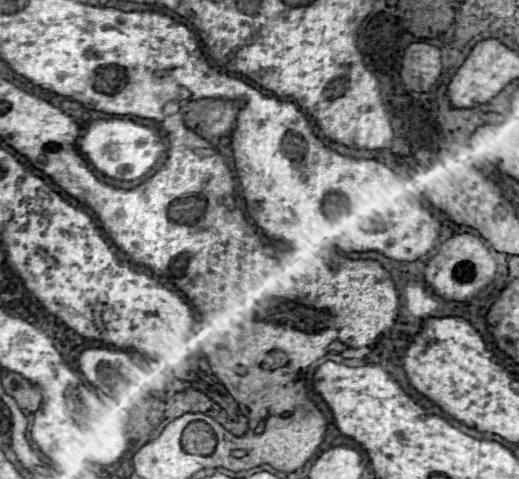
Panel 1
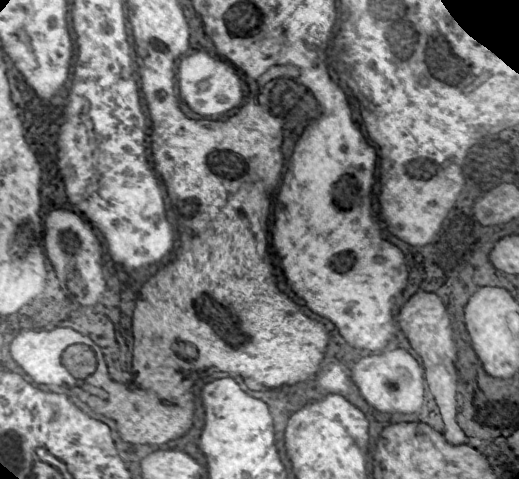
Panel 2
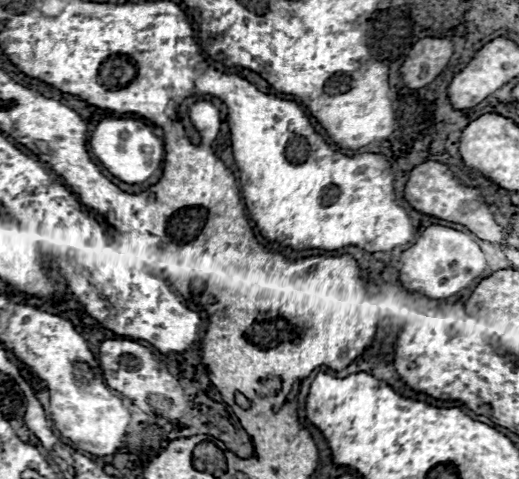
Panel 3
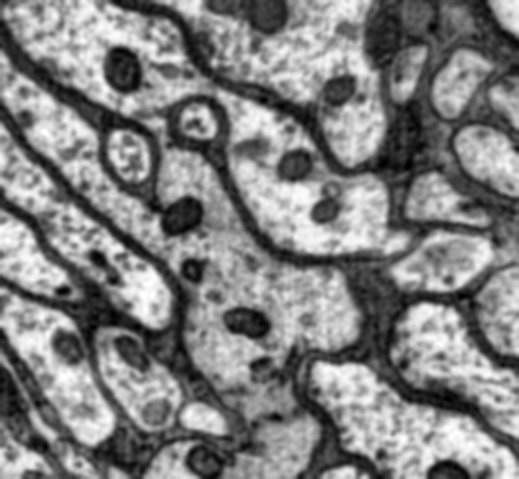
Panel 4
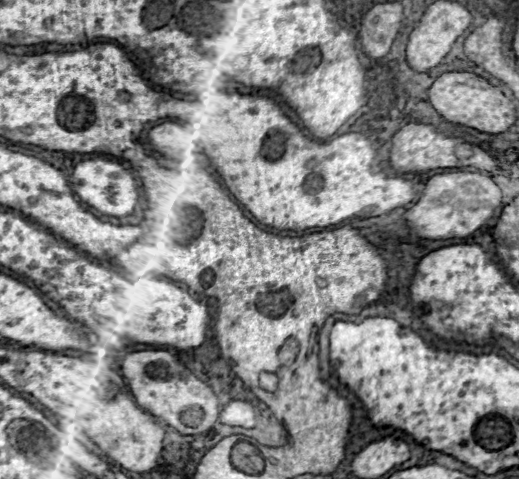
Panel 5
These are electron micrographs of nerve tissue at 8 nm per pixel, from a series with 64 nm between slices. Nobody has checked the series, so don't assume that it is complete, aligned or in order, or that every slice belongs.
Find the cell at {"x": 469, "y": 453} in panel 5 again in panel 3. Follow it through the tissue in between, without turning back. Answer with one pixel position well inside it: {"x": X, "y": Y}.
{"x": 401, "y": 447}

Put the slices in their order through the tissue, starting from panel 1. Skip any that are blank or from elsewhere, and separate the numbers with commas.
1, 2, 3, 5, 4

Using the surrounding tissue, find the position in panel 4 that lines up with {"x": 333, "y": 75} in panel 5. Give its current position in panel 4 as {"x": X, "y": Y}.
{"x": 363, "y": 109}

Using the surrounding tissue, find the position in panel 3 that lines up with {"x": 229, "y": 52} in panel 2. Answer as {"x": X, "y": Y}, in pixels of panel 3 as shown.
{"x": 123, "y": 104}

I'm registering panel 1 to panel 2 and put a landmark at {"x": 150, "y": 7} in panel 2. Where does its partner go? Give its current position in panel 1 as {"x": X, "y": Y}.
{"x": 22, "y": 124}

